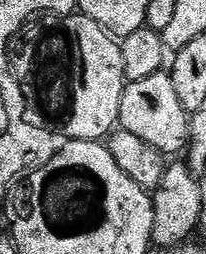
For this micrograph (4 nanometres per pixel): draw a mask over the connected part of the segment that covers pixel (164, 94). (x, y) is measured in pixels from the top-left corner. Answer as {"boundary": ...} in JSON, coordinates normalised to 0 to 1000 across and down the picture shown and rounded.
{"boundary":[[[777,276],[733,303],[694,303],[694,319],[612,323],[587,386],[583,512],[655,524],[655,539],[714,555],[714,571],[772,587],[806,618],[859,618],[913,583],[922,480],[922,441],[869,413],[835,291]]]}

